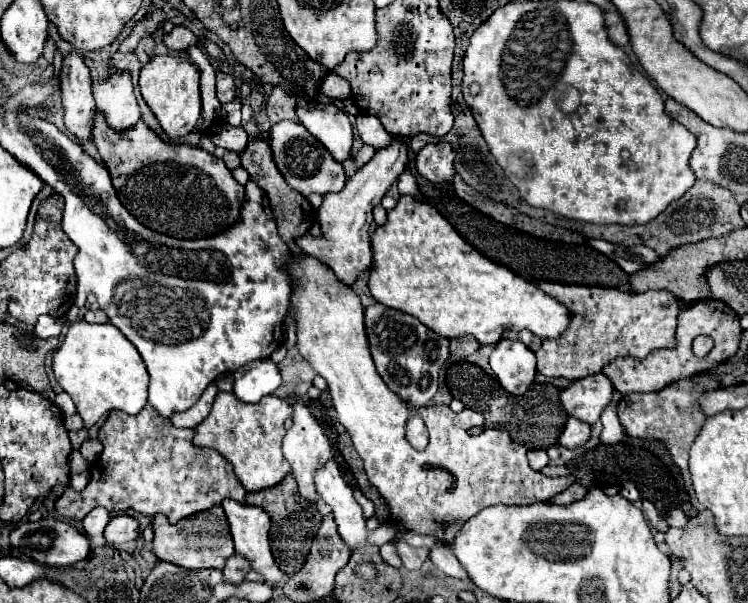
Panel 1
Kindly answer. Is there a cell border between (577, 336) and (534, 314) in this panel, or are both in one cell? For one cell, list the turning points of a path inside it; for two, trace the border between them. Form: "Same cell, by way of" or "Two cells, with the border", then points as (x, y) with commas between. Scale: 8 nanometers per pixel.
Two cells, with the border (512, 331), (528, 330), (532, 335), (538, 336), (540, 339), (558, 340), (570, 329), (571, 311), (569, 308), (539, 287)

